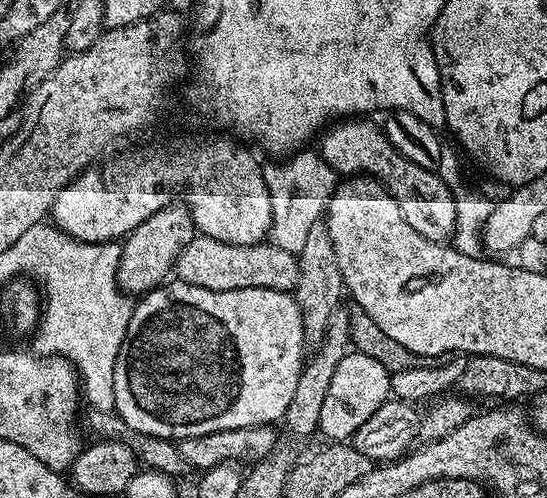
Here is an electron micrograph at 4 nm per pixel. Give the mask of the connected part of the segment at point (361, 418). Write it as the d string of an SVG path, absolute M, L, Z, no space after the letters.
M351 350L336 366L336 374L332 374L332 383L328 386L328 395L324 398L324 406L320 406L320 422L318 432L326 435L330 442L346 442L380 410L386 400L391 399L390 390L391 373L376 362L376 358L368 358L368 354L360 354Z

